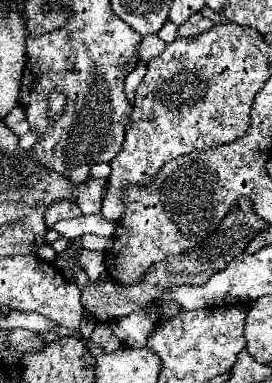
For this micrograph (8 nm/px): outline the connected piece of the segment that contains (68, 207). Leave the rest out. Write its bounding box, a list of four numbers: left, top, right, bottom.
[44,200,82,226]

